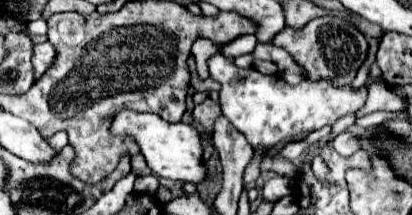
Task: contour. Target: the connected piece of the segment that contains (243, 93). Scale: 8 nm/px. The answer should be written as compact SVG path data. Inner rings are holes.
M216 54L208 60L210 78L220 82L220 106L230 124L242 132L252 148L276 148L282 140L294 136L308 136L314 130L332 126L344 114L356 114L366 102L366 86L352 88L336 86L334 80L302 80L300 84L288 84L280 74L260 74L256 68L238 68L234 58Z

